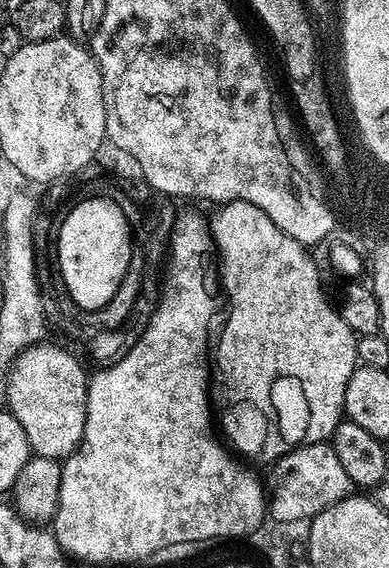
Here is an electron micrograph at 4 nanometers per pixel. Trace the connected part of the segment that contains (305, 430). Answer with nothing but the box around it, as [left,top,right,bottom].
[209,202,359,464]

